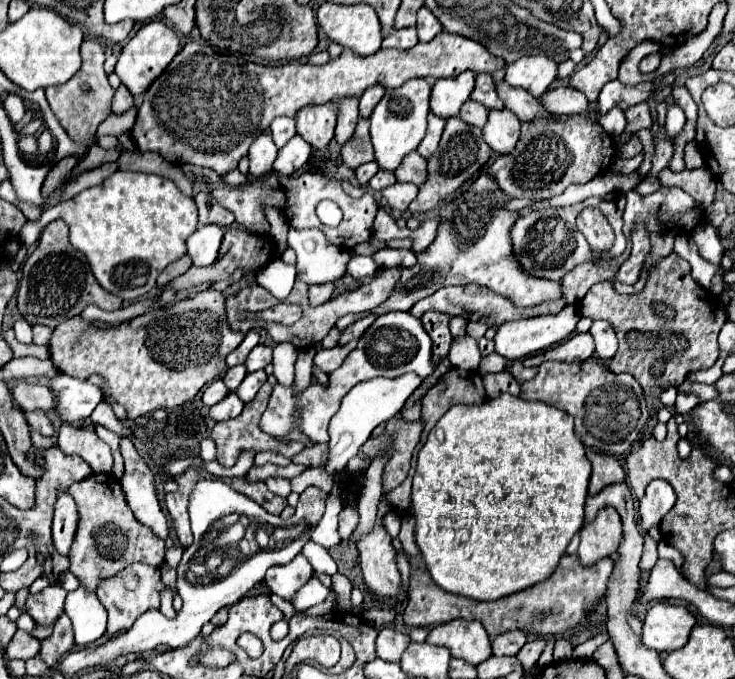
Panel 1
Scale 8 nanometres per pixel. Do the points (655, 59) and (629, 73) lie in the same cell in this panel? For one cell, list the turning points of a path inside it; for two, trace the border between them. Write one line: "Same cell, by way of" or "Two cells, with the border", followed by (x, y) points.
Two cells, with the border (646, 74), (641, 73), (641, 70), (639, 69), (643, 57), (659, 52)

